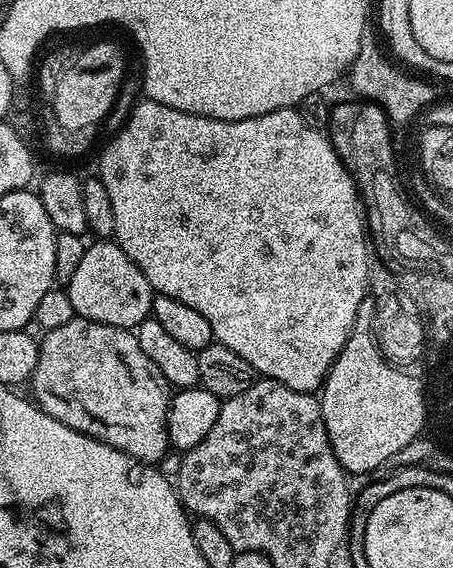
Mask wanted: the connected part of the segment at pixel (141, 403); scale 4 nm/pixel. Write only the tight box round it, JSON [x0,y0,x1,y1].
[29,316,173,464]

